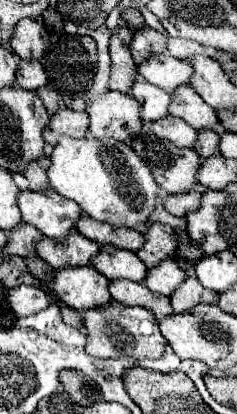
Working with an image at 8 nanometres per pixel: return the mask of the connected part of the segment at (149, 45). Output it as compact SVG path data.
M144 26L144 28L140 28L140 30L134 32L132 44L130 44L130 52L132 52L134 60L138 60L138 58L148 58L148 56L152 56L152 54L168 52L168 48L166 48L166 38L164 38L160 32L156 32L156 30Z

